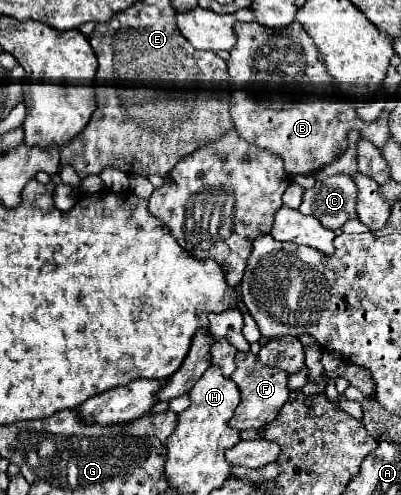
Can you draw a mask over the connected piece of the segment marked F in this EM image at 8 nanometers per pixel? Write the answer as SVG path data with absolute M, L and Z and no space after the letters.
M250 351L238 353L236 355L236 371L232 373L232 381L238 385L242 399L240 399L240 405L236 407L234 417L230 419L230 425L238 431L244 431L244 429L250 429L250 427L266 427L266 423L274 421L278 411L282 409L282 405L286 403L288 393L290 393L288 377L290 375L286 371L262 365L258 361L258 357L252 355Z

